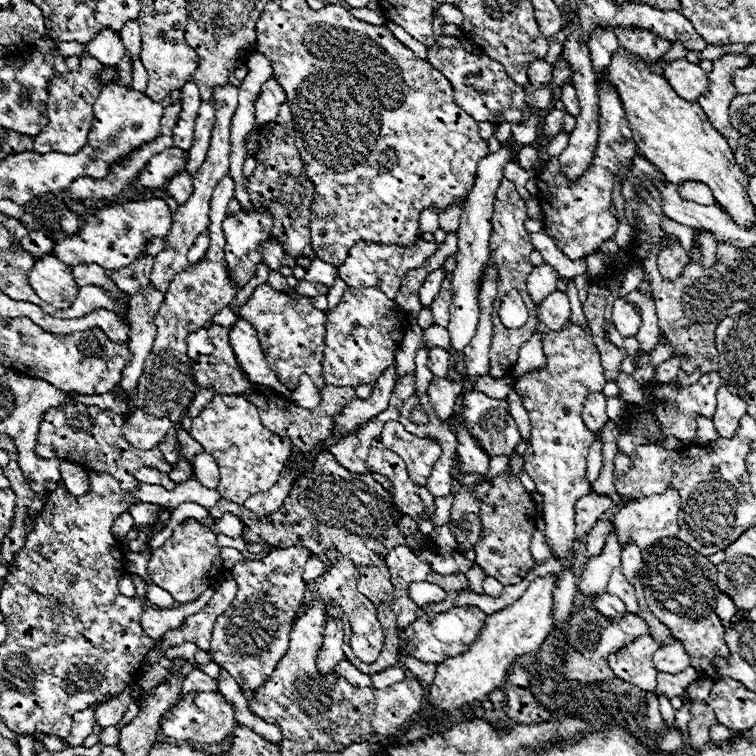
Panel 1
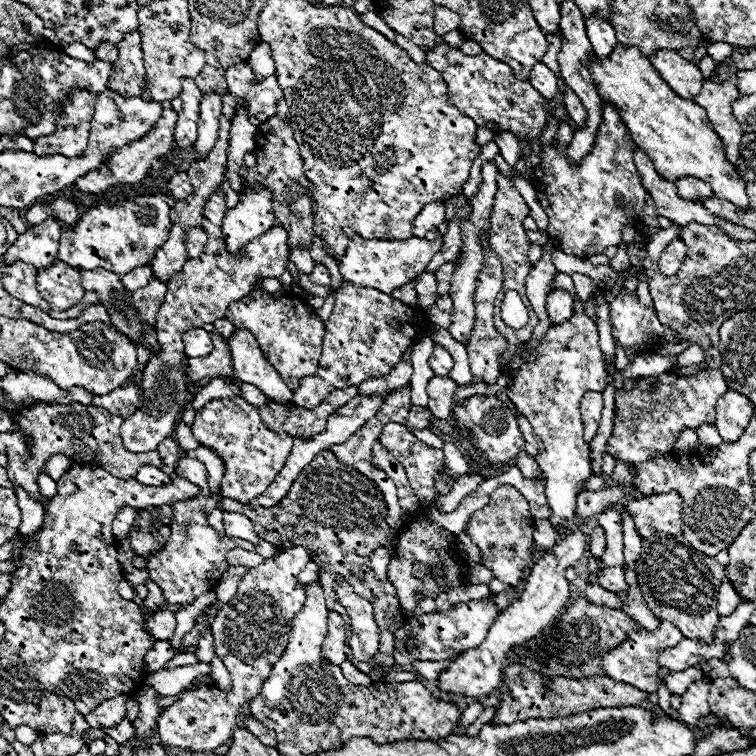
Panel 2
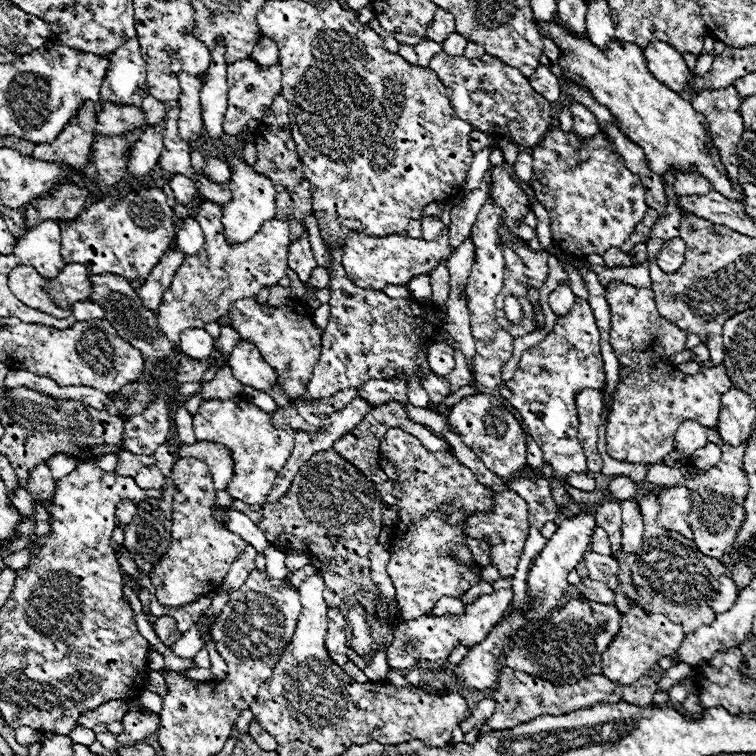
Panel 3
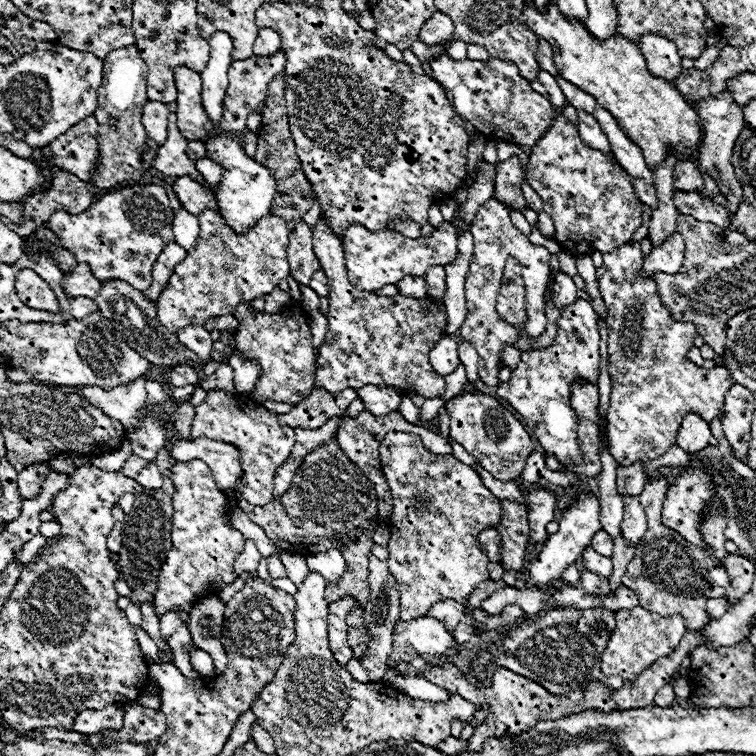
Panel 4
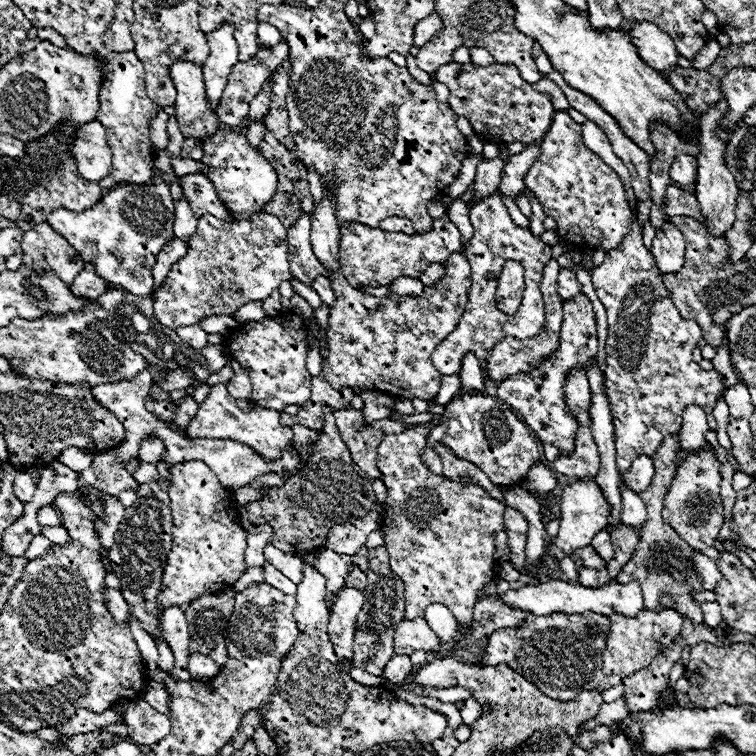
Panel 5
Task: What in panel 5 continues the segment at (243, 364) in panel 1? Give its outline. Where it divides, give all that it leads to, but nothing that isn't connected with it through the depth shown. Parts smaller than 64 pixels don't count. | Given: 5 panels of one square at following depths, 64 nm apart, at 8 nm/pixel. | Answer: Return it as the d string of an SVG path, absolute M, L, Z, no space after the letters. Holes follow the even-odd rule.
M230 362L230 366L234 368L232 380L226 384L226 390L232 398L236 400L250 400L250 378L248 372L244 368L240 368L238 362Z

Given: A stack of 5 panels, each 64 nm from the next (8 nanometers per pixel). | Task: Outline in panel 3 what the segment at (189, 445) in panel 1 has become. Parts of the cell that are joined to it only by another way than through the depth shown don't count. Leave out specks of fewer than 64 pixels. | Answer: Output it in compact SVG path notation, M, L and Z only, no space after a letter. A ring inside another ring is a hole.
M180 406L172 418L176 424L176 434L180 436L180 442L182 444L194 444L196 438L194 438L194 430L192 430L192 416L186 410L186 406Z

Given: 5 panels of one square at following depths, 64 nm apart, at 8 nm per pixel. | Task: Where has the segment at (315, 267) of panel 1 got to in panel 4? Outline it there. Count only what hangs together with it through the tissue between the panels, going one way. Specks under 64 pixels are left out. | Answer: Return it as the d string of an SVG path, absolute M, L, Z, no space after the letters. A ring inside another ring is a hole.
M320 270L320 272L316 272L314 276L312 276L312 280L310 280L310 284L308 284L318 296L328 296L328 284L326 284L326 274Z

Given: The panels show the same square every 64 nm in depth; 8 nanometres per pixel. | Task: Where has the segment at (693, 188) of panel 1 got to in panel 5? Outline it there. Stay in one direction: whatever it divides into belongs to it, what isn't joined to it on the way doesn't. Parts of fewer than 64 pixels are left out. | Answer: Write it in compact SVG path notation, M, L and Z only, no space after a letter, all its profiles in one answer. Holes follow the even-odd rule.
M678 154L672 162L670 178L682 186L694 186L696 184L696 158L690 154Z

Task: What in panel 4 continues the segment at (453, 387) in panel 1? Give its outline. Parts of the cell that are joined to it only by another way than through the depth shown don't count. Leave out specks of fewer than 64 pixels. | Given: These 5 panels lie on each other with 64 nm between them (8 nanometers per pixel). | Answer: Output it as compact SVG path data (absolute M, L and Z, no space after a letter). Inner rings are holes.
M322 216L312 228L312 244L330 286L328 332L318 356L316 386L328 392L340 392L346 388L358 390L366 384L376 384L392 386L406 396L418 392L424 398L438 398L446 384L444 378L434 372L428 358L434 344L446 336L448 314L444 302L432 296L418 300L400 294L376 296L374 292L354 288L346 278L340 238Z

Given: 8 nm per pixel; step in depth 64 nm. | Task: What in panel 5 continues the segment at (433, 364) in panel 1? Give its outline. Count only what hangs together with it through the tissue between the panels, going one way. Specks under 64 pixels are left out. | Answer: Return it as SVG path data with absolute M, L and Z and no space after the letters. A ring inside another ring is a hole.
M490 194L488 198L474 202L470 206L470 222L474 226L474 236L468 240L464 254L472 266L472 288L468 290L466 312L460 318L460 324L456 326L456 330L444 342L440 342L438 348L432 352L432 364L442 376L458 374L462 370L462 358L468 352L472 352L480 360L480 364L486 364L486 356L498 340L508 338L508 336L516 336L520 340L532 338L544 326L544 300L538 286L542 280L542 270L552 258L550 246L544 244L540 238L536 238L530 232L530 228L516 226L498 194ZM506 260L516 260L526 268L528 300L522 302L518 314L514 316L500 312L494 302L496 280Z

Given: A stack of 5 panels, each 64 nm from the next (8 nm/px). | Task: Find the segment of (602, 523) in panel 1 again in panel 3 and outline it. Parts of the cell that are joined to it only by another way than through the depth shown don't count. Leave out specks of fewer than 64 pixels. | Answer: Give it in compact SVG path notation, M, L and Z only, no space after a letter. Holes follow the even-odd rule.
M596 528L594 534L592 534L592 550L596 554L602 554L602 556L610 556L612 554L610 542L608 542L608 534L602 528Z

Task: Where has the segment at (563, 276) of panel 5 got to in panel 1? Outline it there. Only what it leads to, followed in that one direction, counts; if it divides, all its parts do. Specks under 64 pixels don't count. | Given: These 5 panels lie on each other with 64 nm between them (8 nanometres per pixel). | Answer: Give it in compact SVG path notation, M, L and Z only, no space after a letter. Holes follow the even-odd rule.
M560 290L546 296L546 300L538 308L538 326L540 334L544 336L550 330L560 330L570 320L570 302L568 296Z

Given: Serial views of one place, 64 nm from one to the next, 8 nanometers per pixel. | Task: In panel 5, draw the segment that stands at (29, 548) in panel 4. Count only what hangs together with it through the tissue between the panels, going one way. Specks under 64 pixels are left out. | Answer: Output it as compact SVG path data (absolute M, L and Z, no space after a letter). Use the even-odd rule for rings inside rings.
M36 534L36 536L34 536L34 540L30 542L28 550L24 552L24 556L28 556L28 560L34 560L34 558L42 556L44 552L48 552L50 548L54 548L54 544L52 544L52 542L50 542L46 536L42 536L42 534Z

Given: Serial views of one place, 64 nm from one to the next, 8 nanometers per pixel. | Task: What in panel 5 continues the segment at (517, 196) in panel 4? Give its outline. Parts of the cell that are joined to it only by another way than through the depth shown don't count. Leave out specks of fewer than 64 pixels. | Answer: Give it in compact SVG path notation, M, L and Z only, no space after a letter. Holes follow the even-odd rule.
M532 144L532 146L526 146L520 154L512 156L502 172L502 182L500 182L498 190L504 192L506 196L512 196L512 198L520 190L524 190L524 174L532 166L532 162L536 162L538 154L540 154L540 146Z

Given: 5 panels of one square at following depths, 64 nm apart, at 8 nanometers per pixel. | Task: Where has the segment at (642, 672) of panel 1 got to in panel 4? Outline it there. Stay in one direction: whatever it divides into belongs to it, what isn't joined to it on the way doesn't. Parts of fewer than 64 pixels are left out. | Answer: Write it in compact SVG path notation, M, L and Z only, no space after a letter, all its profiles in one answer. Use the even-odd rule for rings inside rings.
M636 608L632 612L622 610L616 612L616 630L602 654L602 672L606 676L620 676L624 680L634 680L642 670L646 670L656 658L670 654L680 638L684 636L684 620L680 616L660 616L646 612L644 608Z

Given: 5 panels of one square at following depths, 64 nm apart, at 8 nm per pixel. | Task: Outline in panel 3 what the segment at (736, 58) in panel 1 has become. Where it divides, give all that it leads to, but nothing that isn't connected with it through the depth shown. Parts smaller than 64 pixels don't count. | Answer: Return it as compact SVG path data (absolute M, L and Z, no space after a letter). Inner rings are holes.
M728 86L724 90L704 90L704 92L700 92L698 96L692 98L692 106L706 116L710 138L712 138L712 146L718 148L720 162L726 168L732 186L736 190L740 190L740 184L738 184L738 166L736 166L736 144L740 140L740 134L744 132L744 124L742 124L740 112L738 112L740 98L736 94L736 88L734 86Z

